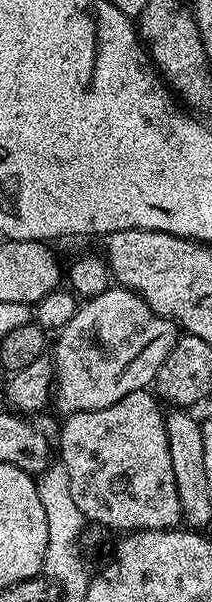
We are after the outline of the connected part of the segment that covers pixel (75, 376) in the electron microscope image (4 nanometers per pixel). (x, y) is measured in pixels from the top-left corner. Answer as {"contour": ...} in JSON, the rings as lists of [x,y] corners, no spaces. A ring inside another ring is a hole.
{"contour":[[[114,284],[100,296],[85,299],[52,342],[56,383],[53,405],[58,405],[59,415],[65,416],[78,410],[108,408],[132,392],[147,389],[179,337],[178,327],[154,313],[134,290]]]}

